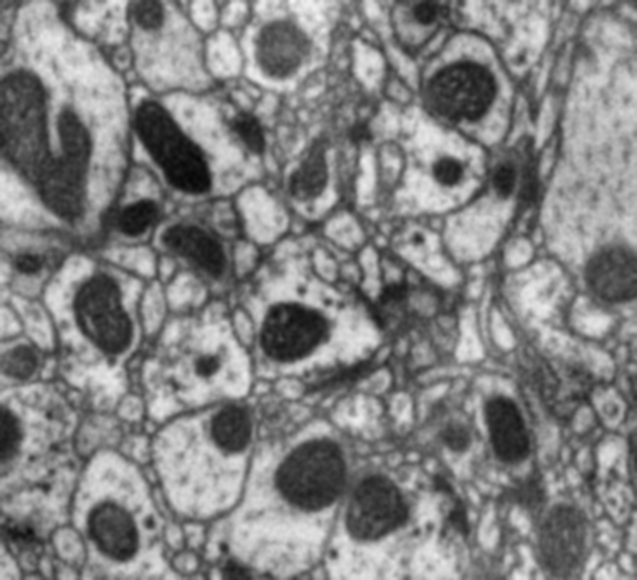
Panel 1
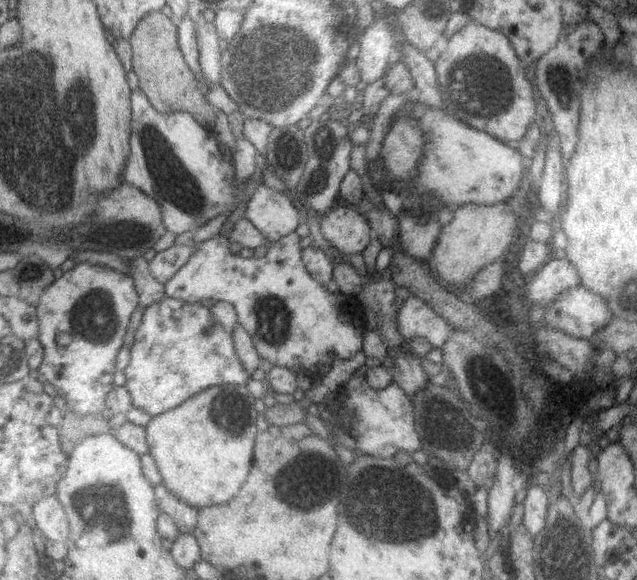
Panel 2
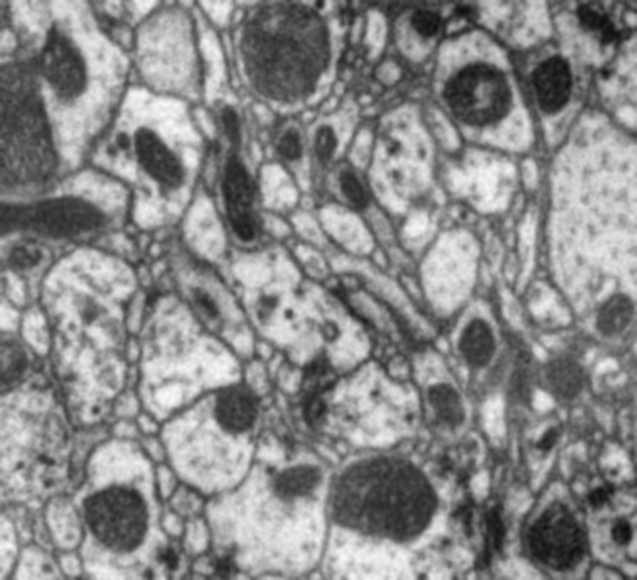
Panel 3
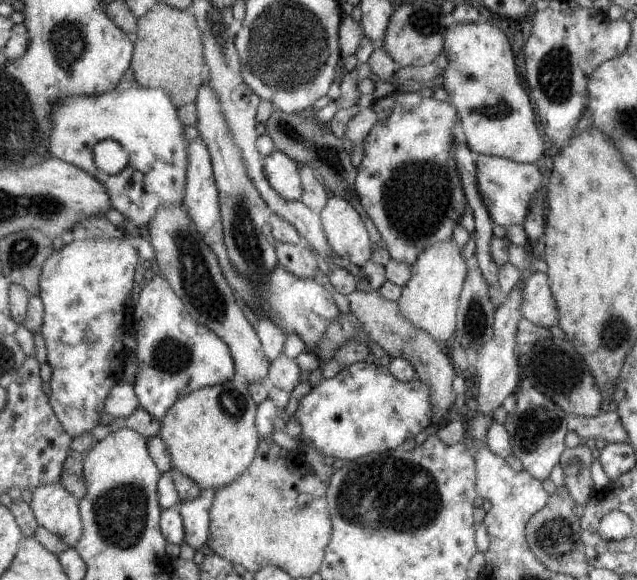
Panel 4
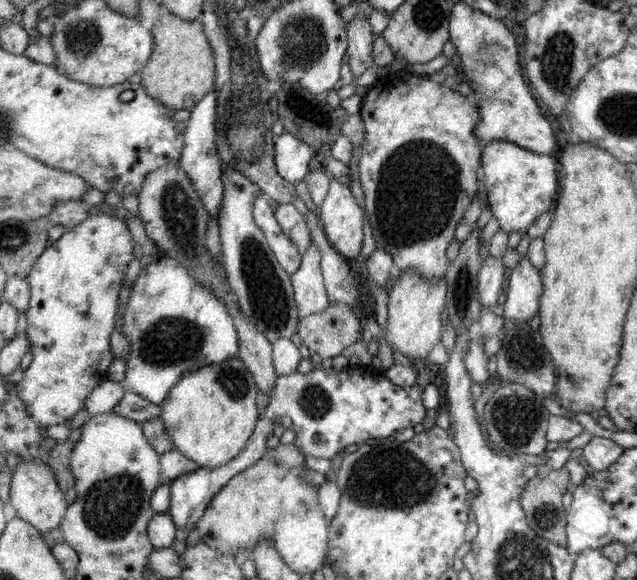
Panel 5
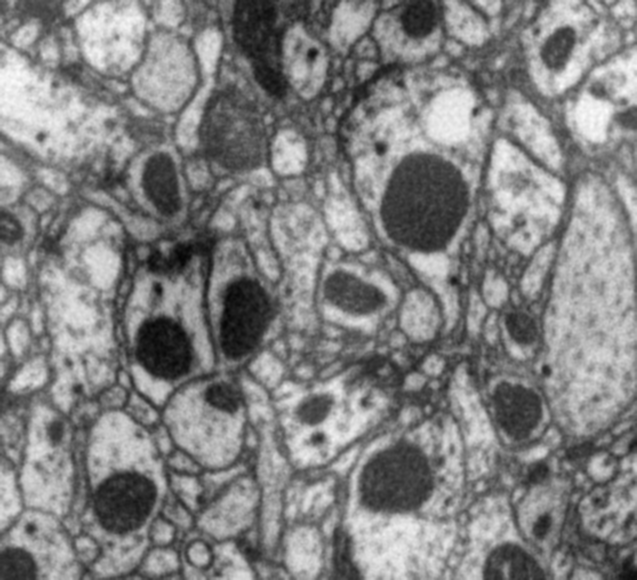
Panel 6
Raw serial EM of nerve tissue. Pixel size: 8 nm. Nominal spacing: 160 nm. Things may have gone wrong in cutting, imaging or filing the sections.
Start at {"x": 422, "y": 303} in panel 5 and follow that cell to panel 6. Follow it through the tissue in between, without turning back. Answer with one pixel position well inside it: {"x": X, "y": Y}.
{"x": 421, "y": 319}

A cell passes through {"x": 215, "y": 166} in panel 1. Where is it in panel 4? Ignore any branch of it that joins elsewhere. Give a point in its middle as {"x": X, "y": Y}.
{"x": 145, "y": 121}

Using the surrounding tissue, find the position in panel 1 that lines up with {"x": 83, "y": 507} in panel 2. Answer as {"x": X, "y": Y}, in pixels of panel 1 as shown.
{"x": 96, "y": 521}

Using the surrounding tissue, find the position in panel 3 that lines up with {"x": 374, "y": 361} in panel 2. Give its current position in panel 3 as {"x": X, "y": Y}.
{"x": 388, "y": 355}

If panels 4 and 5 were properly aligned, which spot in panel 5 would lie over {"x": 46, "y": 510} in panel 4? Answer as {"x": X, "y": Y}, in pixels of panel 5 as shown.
{"x": 33, "y": 505}

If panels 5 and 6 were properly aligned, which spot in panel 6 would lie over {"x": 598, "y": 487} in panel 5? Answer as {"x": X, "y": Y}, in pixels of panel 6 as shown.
{"x": 595, "y": 501}

